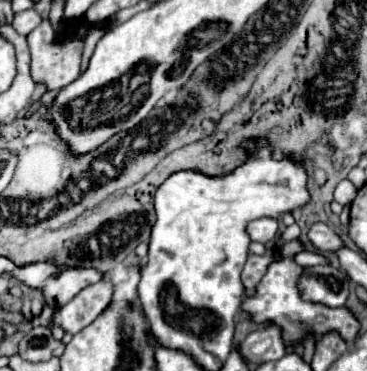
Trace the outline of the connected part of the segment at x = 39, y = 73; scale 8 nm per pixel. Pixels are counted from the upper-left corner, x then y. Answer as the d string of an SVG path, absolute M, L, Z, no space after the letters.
M42 21L30 35L28 35L28 47L32 55L30 73L36 83L46 83L48 97L58 93L62 87L70 85L70 81L76 81L80 75L80 57L84 43L74 35L74 25L66 23L66 31L62 35L56 35L48 21Z

